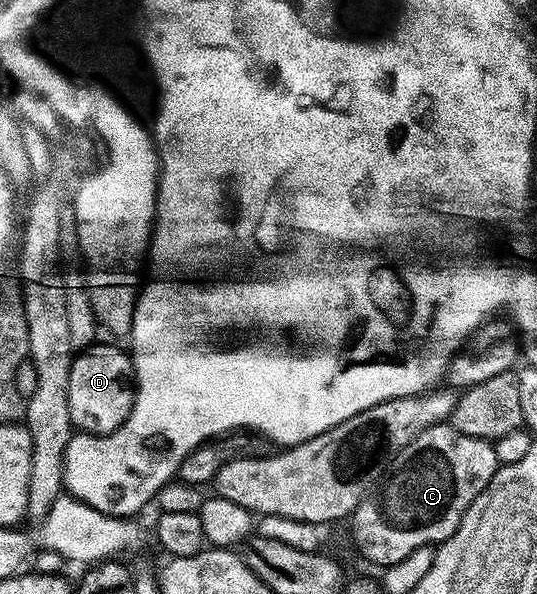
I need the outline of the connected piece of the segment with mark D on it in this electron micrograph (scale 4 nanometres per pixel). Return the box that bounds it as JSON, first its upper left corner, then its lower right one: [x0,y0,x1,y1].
[69,343,134,435]

